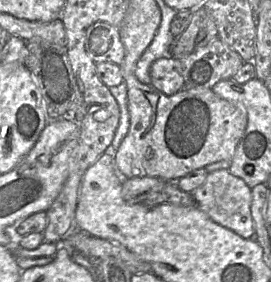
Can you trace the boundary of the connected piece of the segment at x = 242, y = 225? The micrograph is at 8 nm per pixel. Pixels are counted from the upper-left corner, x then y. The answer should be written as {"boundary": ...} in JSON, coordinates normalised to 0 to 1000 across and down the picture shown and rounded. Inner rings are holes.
{"boundary":[[[834,599],[771,610],[753,649],[712,674],[705,691],[723,730],[782,784],[897,844],[930,844],[937,833],[937,791],[926,766],[930,681],[889,631],[856,621]]]}

